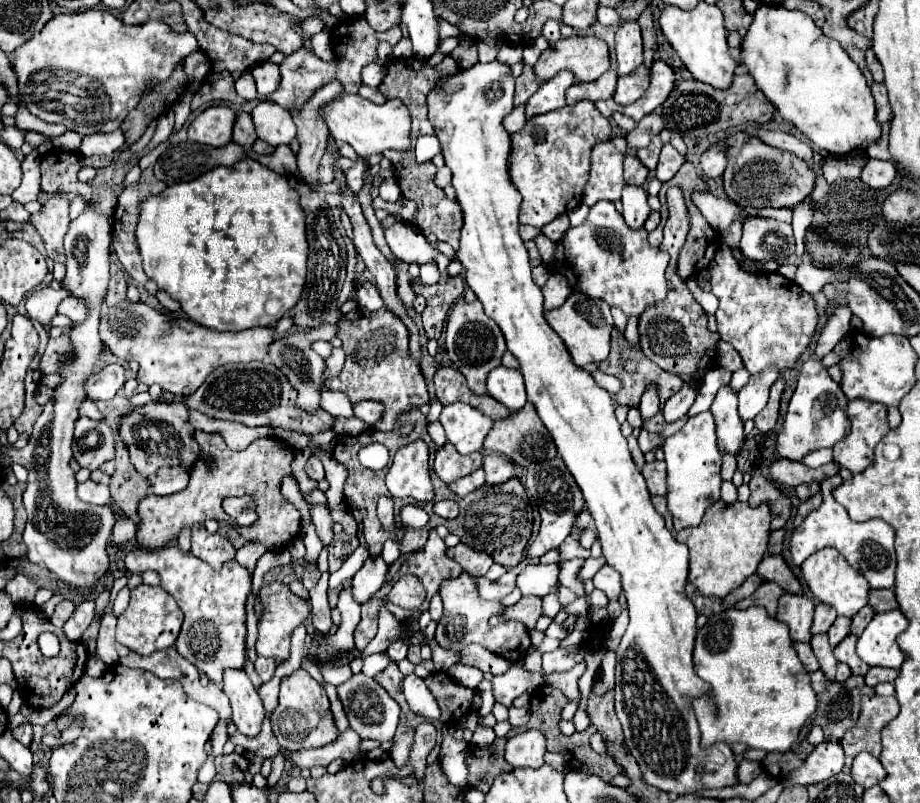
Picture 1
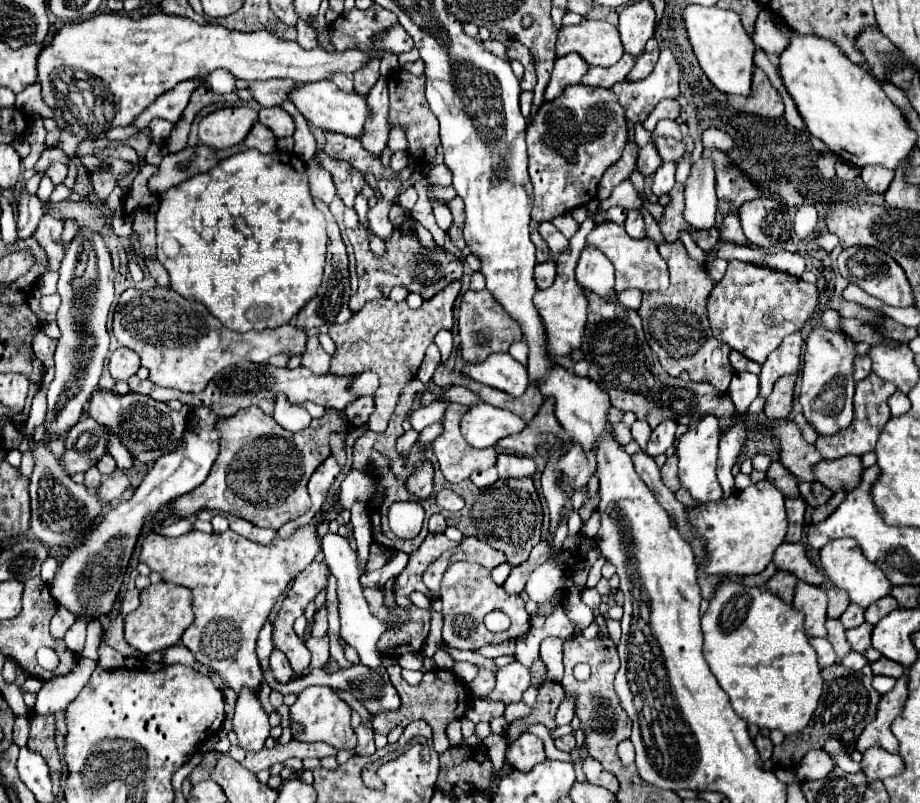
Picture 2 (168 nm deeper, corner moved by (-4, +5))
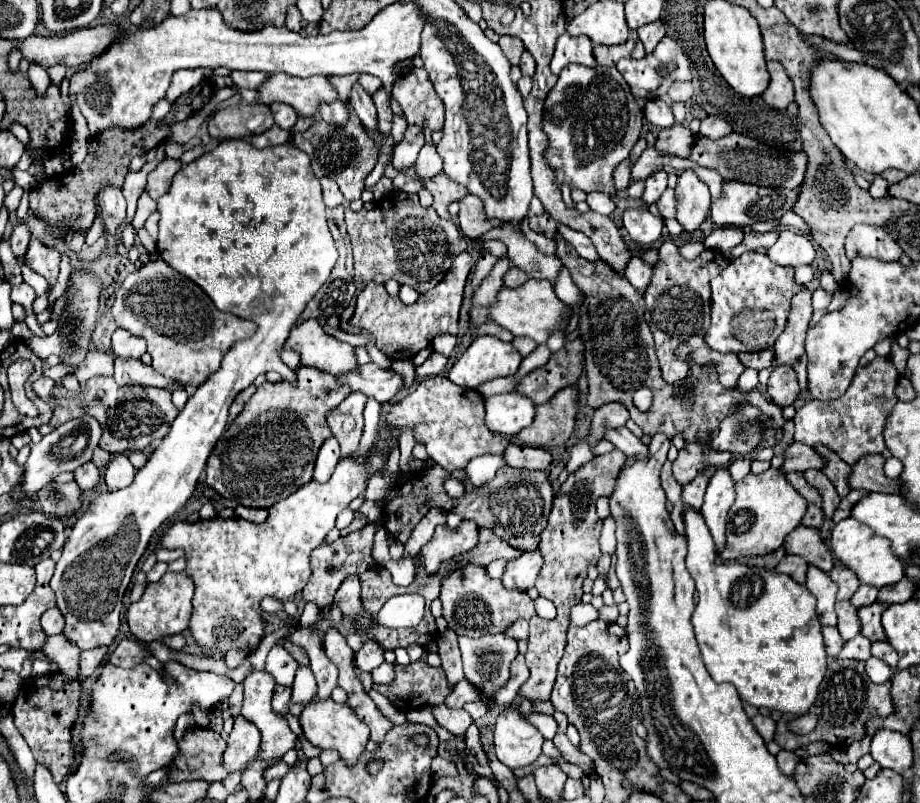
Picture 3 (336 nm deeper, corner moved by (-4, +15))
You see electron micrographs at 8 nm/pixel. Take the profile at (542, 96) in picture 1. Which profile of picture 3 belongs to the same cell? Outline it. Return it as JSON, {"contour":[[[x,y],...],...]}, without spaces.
{"contour":[[[563,32],[555,44],[555,54],[551,60],[551,72],[559,74],[567,64],[583,64],[583,66],[595,66],[593,46],[587,36],[571,36],[569,32]]]}

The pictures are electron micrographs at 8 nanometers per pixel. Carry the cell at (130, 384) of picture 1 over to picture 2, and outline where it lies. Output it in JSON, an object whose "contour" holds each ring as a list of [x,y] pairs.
{"contour":[[[241,362],[241,364],[229,366],[227,370],[221,370],[207,384],[207,388],[197,394],[183,393],[171,388],[161,388],[155,386],[149,379],[140,380],[136,375],[129,378],[127,382],[129,382],[131,392],[146,394],[162,402],[173,399],[179,400],[182,404],[193,406],[193,408],[195,406],[207,406],[207,408],[215,410],[215,414],[219,418],[231,416],[237,410],[247,408],[247,406],[259,406],[265,414],[273,414],[277,394],[285,394],[287,402],[291,402],[295,406],[303,406],[305,402],[313,402],[313,404],[321,404],[321,406],[329,406],[329,408],[337,408],[337,410],[345,410],[347,402],[357,398],[357,396],[347,394],[347,386],[349,386],[351,378],[335,378],[331,374],[317,376],[317,374],[309,372],[305,366],[299,366],[299,368],[291,370],[291,368],[277,368],[273,364],[253,364],[253,362]]]}

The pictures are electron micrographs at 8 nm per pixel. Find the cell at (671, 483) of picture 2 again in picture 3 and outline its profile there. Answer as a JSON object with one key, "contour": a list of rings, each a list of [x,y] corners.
{"contour":[[[685,444],[683,450],[679,450],[679,456],[677,460],[673,462],[673,476],[677,478],[679,484],[689,484],[705,466],[727,466],[731,460],[731,452],[719,452],[711,446],[703,446],[703,444]]]}

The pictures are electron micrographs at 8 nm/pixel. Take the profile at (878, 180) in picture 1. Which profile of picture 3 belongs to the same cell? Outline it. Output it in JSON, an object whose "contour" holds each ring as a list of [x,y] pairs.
{"contour":[[[875,176],[875,178],[873,178],[873,182],[871,182],[869,192],[871,192],[871,196],[873,196],[873,198],[883,198],[883,196],[887,196],[887,188],[889,188],[887,180],[883,180],[881,176]]]}

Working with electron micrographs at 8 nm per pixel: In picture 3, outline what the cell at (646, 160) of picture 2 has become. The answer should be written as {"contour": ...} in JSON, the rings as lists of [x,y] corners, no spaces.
{"contour":[[[673,124],[671,128],[665,128],[659,132],[655,148],[659,152],[687,158],[691,154],[691,144],[695,144],[695,136],[697,134],[691,128],[685,128],[681,124]]]}

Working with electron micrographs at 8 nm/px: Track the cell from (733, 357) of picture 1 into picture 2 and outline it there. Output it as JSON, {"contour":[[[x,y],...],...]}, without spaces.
{"contour":[[[731,350],[729,360],[731,360],[735,372],[753,372],[753,374],[759,374],[759,370],[761,370],[761,364],[751,362],[749,358],[743,358],[737,350]]]}

